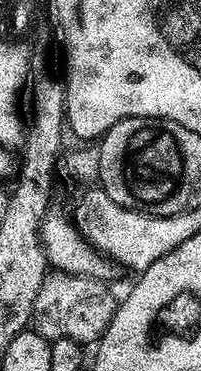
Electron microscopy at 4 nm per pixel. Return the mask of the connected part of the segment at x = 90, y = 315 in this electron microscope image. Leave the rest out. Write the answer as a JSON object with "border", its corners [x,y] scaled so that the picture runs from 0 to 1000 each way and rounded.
{"border":[[[259,728],[204,757],[204,774],[159,814],[149,868],[164,887],[229,914],[358,914],[403,930],[468,927],[522,898],[572,852],[582,795],[507,752],[448,752]]]}

